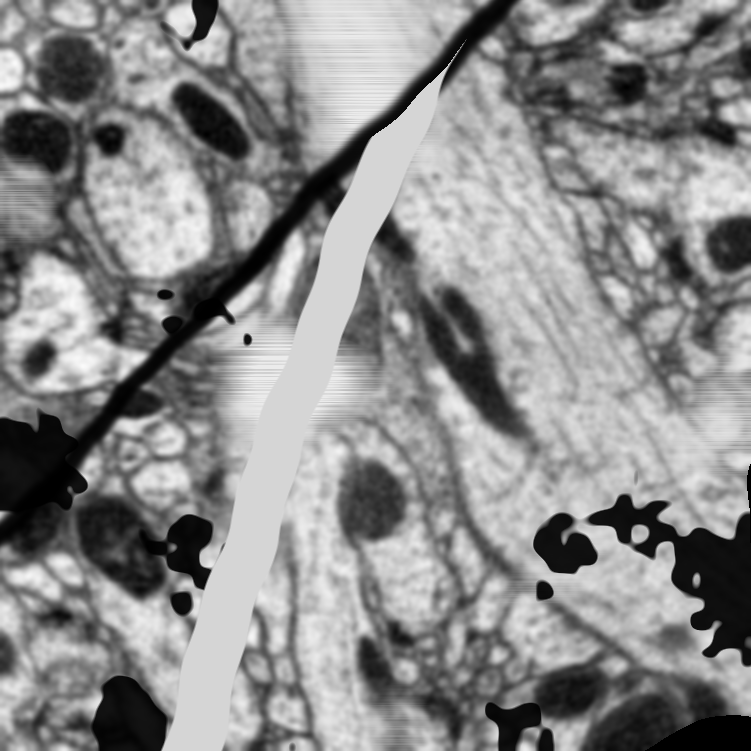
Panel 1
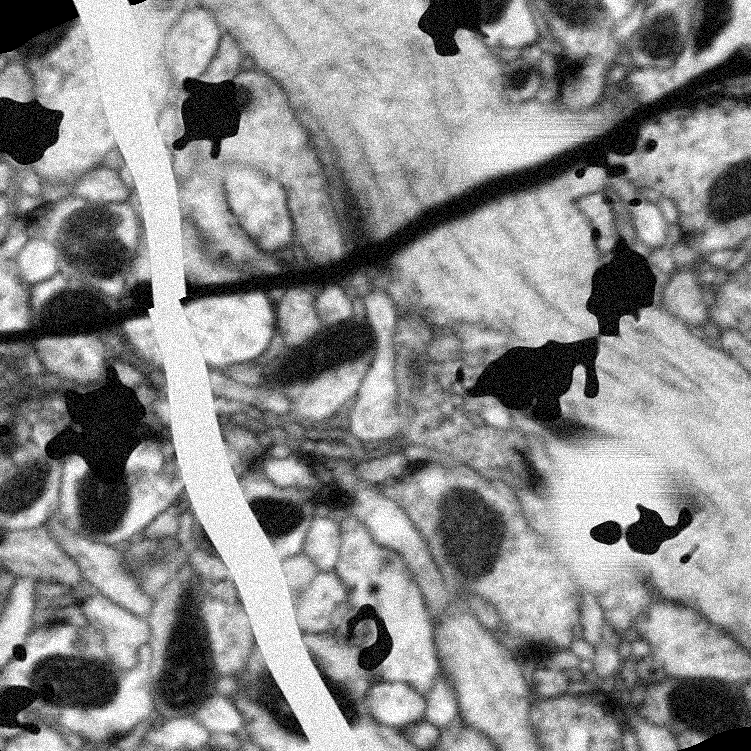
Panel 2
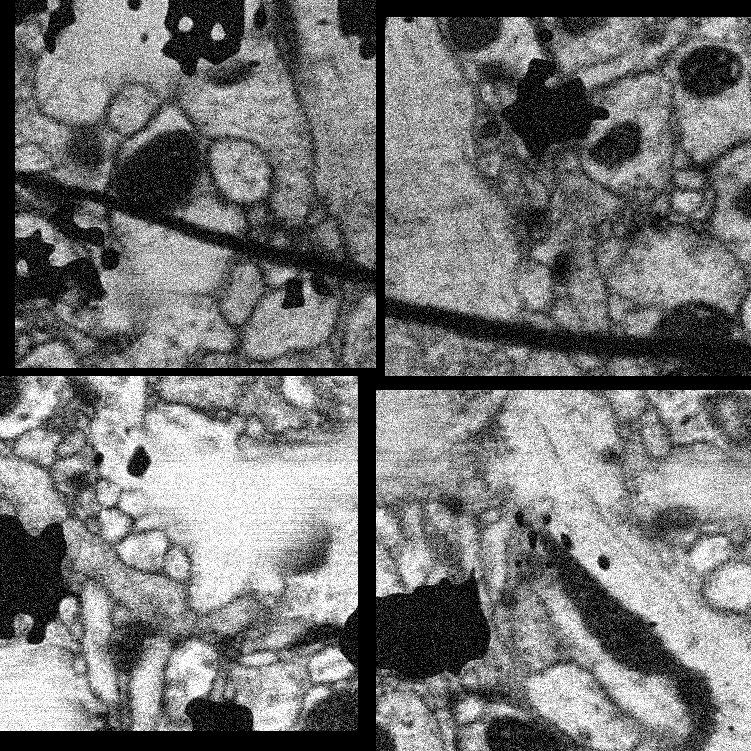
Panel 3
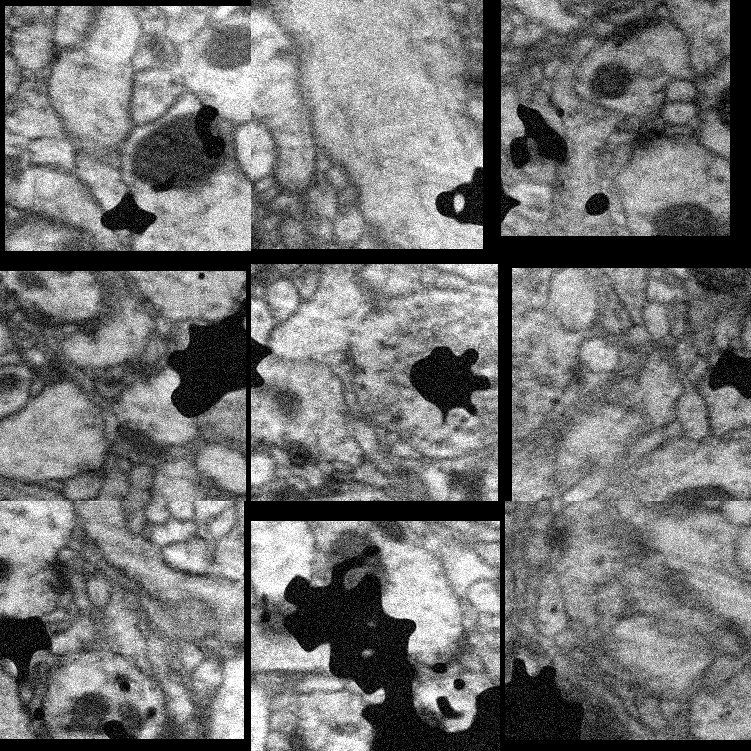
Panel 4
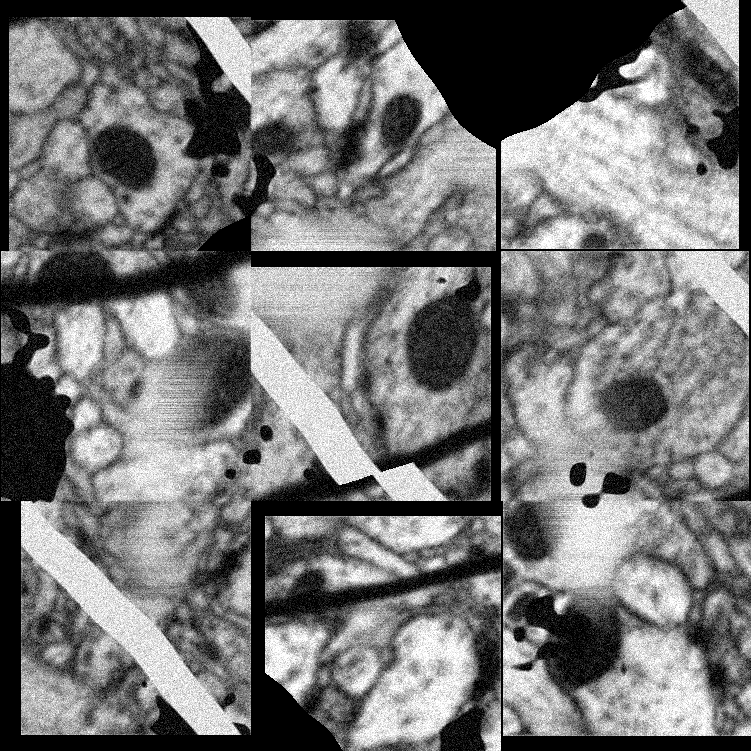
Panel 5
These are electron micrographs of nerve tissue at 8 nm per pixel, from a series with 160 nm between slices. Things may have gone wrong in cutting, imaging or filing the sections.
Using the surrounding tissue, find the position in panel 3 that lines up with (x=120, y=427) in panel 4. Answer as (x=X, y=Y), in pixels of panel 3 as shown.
(x=72, y=386)

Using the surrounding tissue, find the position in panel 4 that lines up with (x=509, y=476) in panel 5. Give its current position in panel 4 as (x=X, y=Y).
(x=277, y=331)

